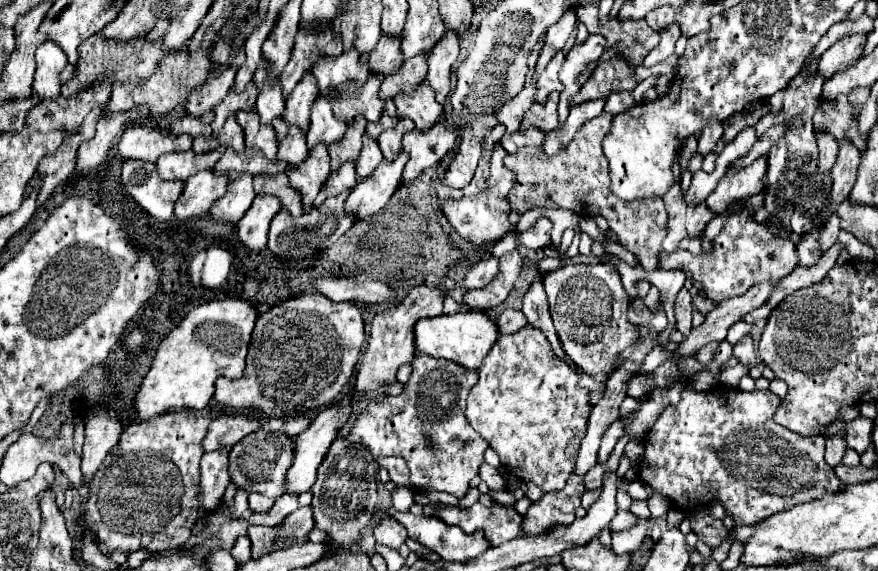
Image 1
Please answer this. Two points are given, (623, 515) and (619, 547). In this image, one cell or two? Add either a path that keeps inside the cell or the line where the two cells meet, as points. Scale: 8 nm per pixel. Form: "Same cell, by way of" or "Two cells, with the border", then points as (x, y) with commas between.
Two cells, with the border (610, 529), (615, 531), (629, 530), (630, 528), (633, 528), (634, 526), (638, 525), (639, 519)

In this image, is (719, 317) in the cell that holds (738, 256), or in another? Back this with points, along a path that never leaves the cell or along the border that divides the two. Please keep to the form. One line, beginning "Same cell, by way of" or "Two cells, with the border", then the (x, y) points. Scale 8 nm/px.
Two cells, with the border (717, 303), (744, 295), (750, 288), (761, 283), (775, 283)

